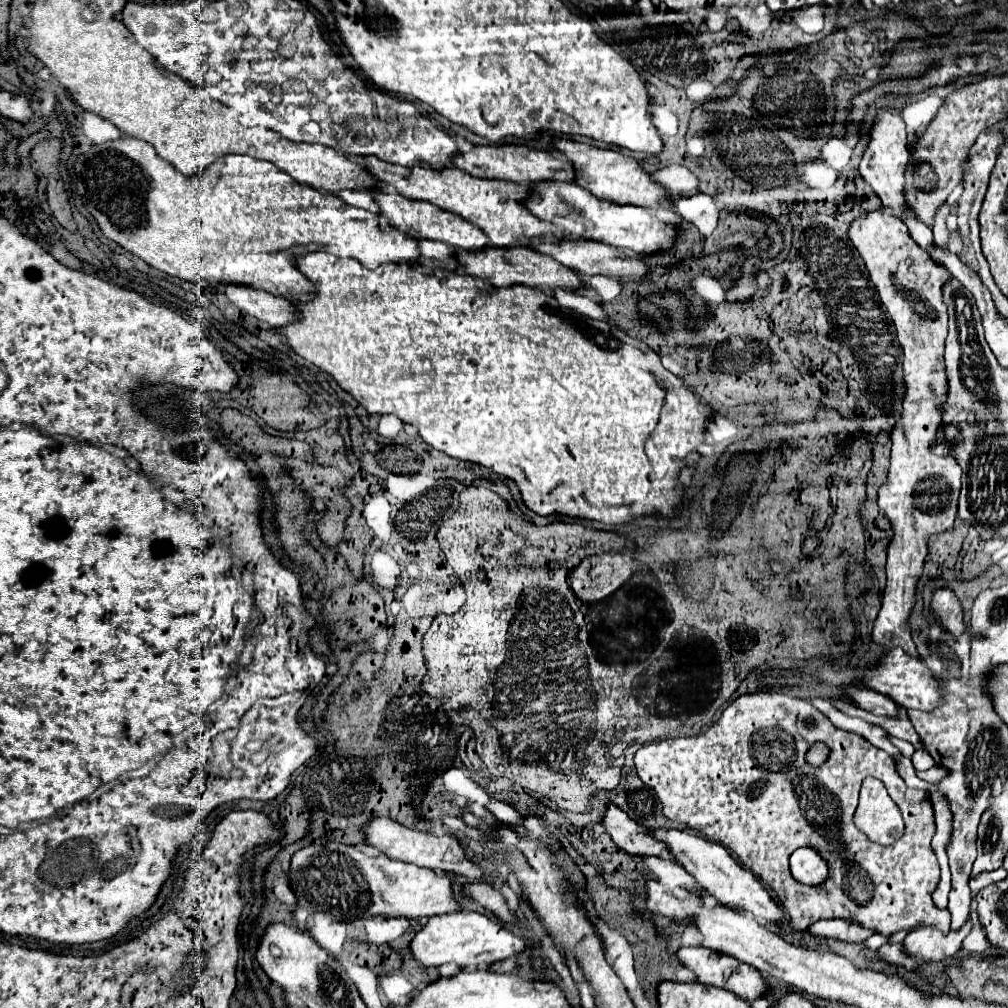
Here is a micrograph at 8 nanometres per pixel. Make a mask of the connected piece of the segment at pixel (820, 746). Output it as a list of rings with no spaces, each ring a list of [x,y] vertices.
[[[815,743],[809,751],[807,751],[807,763],[813,765],[813,767],[821,767],[821,763],[825,763],[827,759],[827,753],[829,747],[825,743]]]

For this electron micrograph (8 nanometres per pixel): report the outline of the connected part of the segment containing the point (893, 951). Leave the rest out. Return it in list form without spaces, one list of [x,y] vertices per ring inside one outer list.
[[[883,945],[877,949],[877,955],[881,961],[889,963],[889,965],[897,965],[897,967],[905,967],[907,971],[911,973],[917,973],[917,961],[915,959],[907,959],[903,953],[901,953],[901,945]]]

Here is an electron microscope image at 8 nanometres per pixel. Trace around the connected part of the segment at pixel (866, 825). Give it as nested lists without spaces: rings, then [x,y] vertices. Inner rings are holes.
[[[873,777],[863,779],[853,821],[855,827],[877,845],[893,845],[903,831],[899,807],[889,799],[883,783]]]

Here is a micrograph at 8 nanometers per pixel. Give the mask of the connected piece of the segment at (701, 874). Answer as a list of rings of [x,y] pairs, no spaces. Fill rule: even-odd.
[[[649,829],[649,835],[659,839],[661,843],[665,843],[673,855],[673,859],[683,865],[683,869],[695,877],[695,881],[707,891],[711,893],[719,903],[727,905],[727,907],[741,907],[751,911],[753,915],[765,919],[765,921],[781,921],[783,913],[777,907],[777,903],[771,899],[769,891],[761,885],[761,881],[747,869],[743,869],[731,855],[729,851],[715,843],[715,841],[707,841],[703,837],[697,837],[693,833],[687,831],[679,831],[679,829]]]

